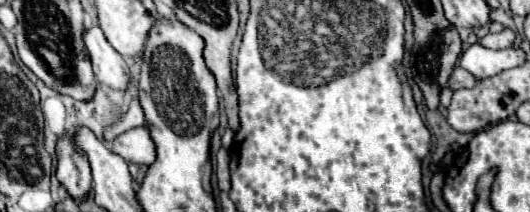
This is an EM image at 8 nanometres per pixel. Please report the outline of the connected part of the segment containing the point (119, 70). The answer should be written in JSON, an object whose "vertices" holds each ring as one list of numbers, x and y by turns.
{"vertices":[[99,24,85,28,83,42,85,42,85,48,89,52,93,72,97,76,99,84,105,84,105,86,115,88,115,90,125,90,127,82,129,82,127,62,119,52,115,52,111,48,111,44,107,42]]}

